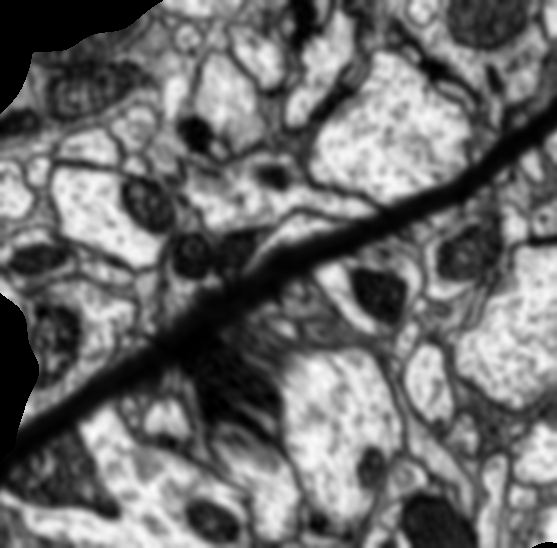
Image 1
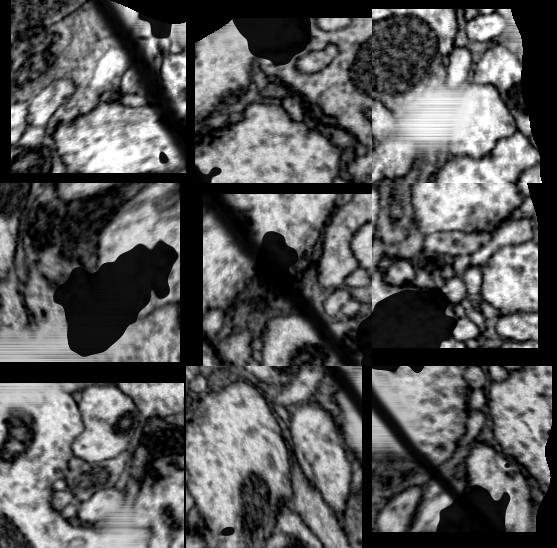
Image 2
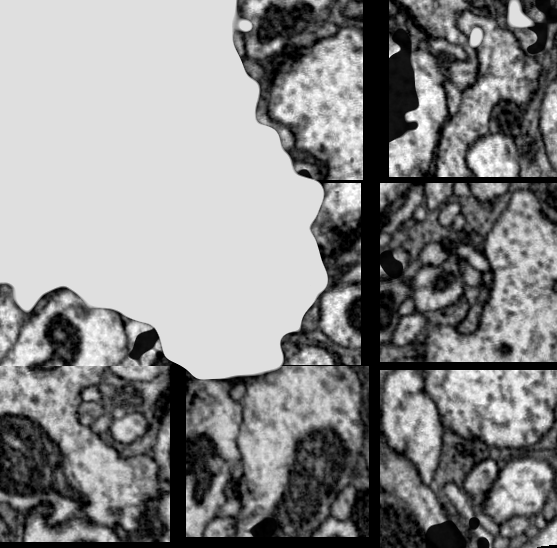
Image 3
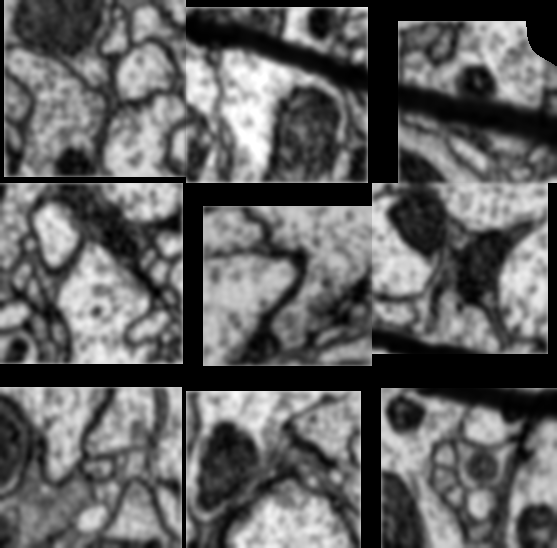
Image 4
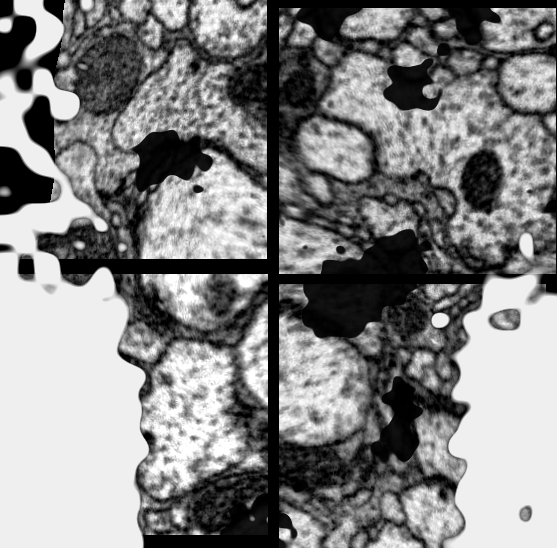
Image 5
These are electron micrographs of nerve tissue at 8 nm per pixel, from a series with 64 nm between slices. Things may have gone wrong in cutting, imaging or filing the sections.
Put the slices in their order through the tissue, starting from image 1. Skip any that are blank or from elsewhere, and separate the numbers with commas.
1, 2, 3, 4, 5

